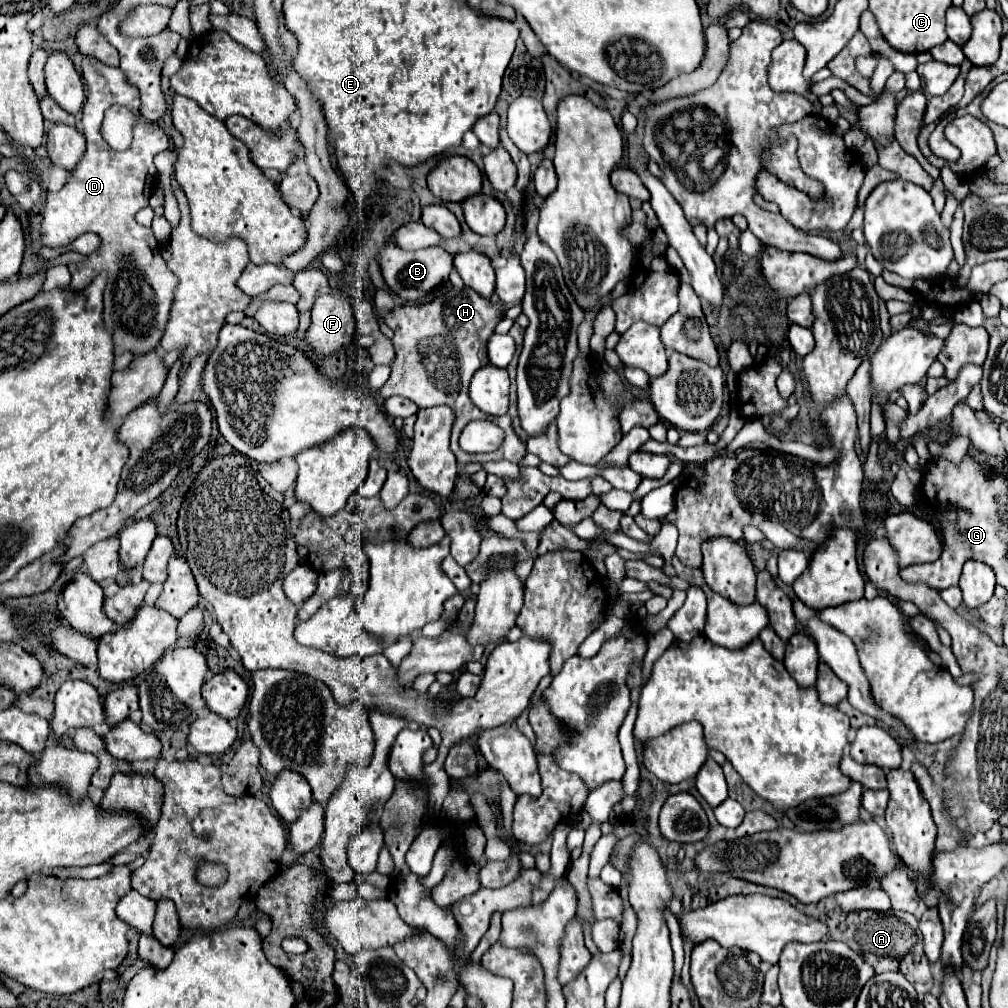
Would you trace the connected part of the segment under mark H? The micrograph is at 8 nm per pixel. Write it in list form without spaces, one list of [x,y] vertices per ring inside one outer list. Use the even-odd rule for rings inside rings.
[[[446,285],[438,295],[432,295],[432,301],[422,303],[418,307],[398,307],[392,313],[384,315],[384,323],[394,331],[394,347],[396,347],[396,361],[392,365],[390,379],[384,383],[380,389],[380,395],[392,397],[400,395],[410,401],[414,401],[420,409],[426,407],[436,407],[436,405],[448,405],[454,409],[454,427],[452,427],[452,451],[458,459],[458,463],[474,463],[474,461],[500,461],[508,459],[512,463],[520,463],[522,457],[526,455],[524,443],[518,439],[518,435],[512,429],[510,415],[502,417],[488,417],[484,415],[478,407],[472,405],[468,397],[468,385],[472,375],[488,365],[488,355],[486,355],[486,343],[488,337],[494,335],[496,323],[504,317],[504,305],[492,305],[490,299],[480,297],[476,291],[464,287],[456,289],[452,285]],[[472,419],[492,419],[498,423],[504,431],[504,445],[494,451],[494,453],[480,453],[480,455],[470,455],[460,449],[458,437],[462,429],[472,421]]]

